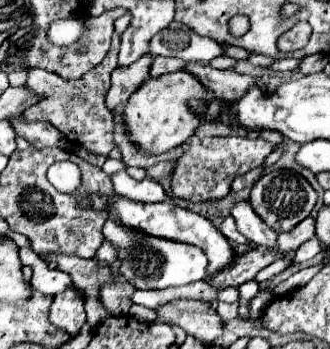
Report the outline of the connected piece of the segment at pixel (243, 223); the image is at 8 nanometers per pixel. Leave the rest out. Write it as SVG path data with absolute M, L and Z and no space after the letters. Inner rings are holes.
M239 202L233 206L231 216L237 222L237 228L243 236L247 236L253 244L265 246L269 250L277 250L277 234L273 228L269 228L265 222L261 222L259 216L255 216L249 202Z

